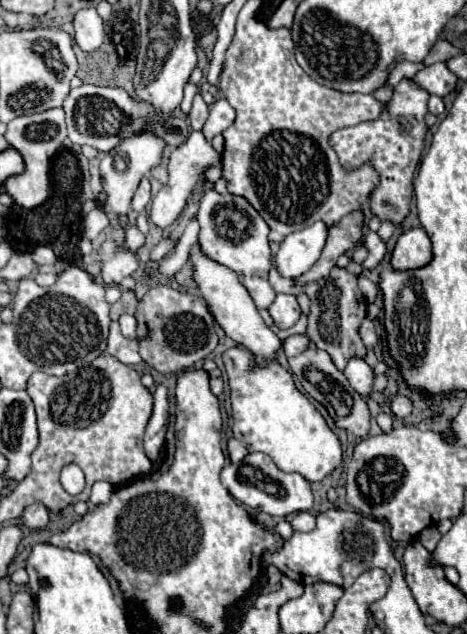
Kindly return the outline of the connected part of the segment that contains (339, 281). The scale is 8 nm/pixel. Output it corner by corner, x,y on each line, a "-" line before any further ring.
271,266
269,270
269,284
273,286
273,290
281,292
281,290
303,290
309,298
311,298
311,312
309,312
309,326
307,326
307,334
311,338
311,342
325,350
333,364
343,372
347,362
351,358
365,358
367,356
367,348
359,336
359,326
367,316
367,300
361,294
361,290
357,288
357,276
349,274
345,268
333,268
329,276
305,284
305,286
297,286
291,278
283,278
275,266

